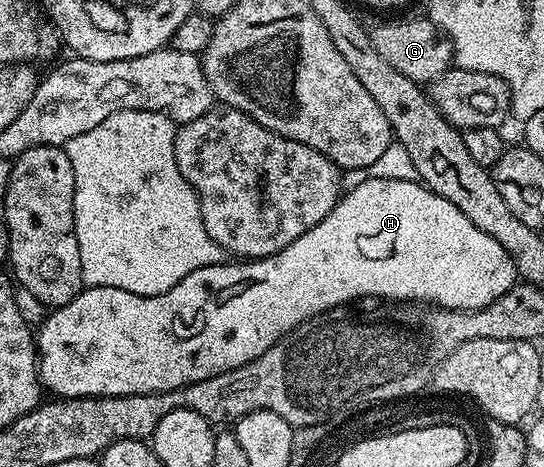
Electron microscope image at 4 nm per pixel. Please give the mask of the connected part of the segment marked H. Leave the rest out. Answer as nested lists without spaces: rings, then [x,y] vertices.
[[[371,178],[359,186],[348,189],[333,207],[331,214],[323,218],[323,222],[307,230],[307,234],[295,238],[295,242],[291,242],[291,246],[287,246],[282,252],[277,252],[273,256],[264,256],[261,260],[229,263],[203,266],[187,274],[183,282],[171,286],[171,290],[154,296],[131,294],[127,290],[115,290],[111,286],[82,287],[81,293],[71,298],[71,302],[67,302],[61,308],[52,309],[46,315],[44,322],[36,329],[35,343],[42,385],[48,391],[50,388],[54,397],[67,400],[84,396],[130,396],[131,394],[175,390],[224,372],[230,372],[239,366],[247,366],[247,362],[255,362],[255,358],[259,358],[259,354],[267,354],[267,350],[271,350],[271,346],[275,346],[279,338],[283,338],[303,322],[315,318],[320,312],[337,308],[341,304],[352,304],[364,301],[366,298],[376,298],[381,302],[424,302],[437,304],[440,308],[479,310],[495,302],[503,294],[507,294],[507,290],[513,287],[518,279],[517,268],[507,254],[507,250],[503,250],[503,246],[499,246],[499,242],[491,238],[491,234],[483,234],[483,230],[479,230],[479,226],[475,226],[475,222],[471,222],[471,218],[467,218],[467,214],[463,214],[459,206],[447,202],[447,198],[435,194],[416,180],[388,180],[387,178]]]

